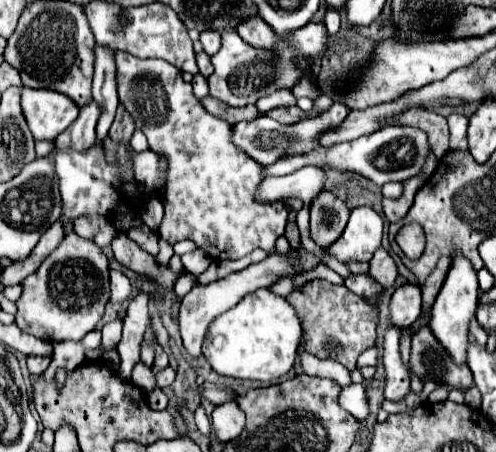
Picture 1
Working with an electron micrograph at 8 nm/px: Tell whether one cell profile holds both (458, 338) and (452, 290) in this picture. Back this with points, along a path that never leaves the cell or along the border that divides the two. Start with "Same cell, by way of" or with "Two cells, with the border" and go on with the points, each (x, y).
Same cell, by way of (456, 315)

